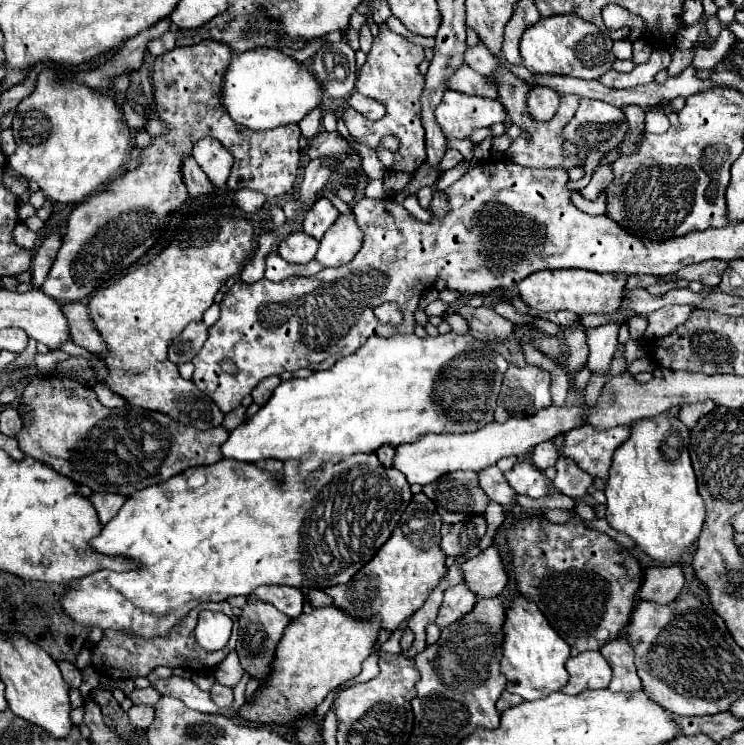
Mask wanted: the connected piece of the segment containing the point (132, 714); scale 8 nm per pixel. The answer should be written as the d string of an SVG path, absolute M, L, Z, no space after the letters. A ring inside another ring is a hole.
M147 704L131 706L127 716L129 716L131 724L135 724L137 728L149 728L153 718L155 718L155 706L147 706Z

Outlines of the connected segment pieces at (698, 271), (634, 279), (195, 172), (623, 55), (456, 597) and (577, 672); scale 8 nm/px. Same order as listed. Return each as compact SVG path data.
M707 260L707 262L699 262L699 264L689 264L685 266L683 270L679 270L675 276L663 276L665 282L671 282L671 280L699 280L707 286L717 286L721 282L721 274L725 272L727 268L727 262L723 260Z
M631 275L629 276L629 282L627 282L627 288L647 288L651 284L657 284L661 278L652 275Z
M187 158L187 162L183 162L183 180L185 180L185 186L191 194L191 198L195 198L195 200L211 196L215 192L213 184L209 182L205 172L199 168L199 164L193 158Z
M629 38L613 42L613 54L619 60L631 60L631 50L633 50L633 42Z
M463 582L457 584L457 586L453 586L453 588L449 588L449 590L445 592L443 604L441 604L441 608L439 608L439 616L437 616L437 620L435 620L437 628L443 630L443 628L447 628L449 624L461 620L465 614L469 614L469 612L473 610L475 600L477 600L477 598L463 586Z
M583 652L567 660L569 680L561 688L563 694L579 694L585 690L607 688L611 682L611 668L601 652Z

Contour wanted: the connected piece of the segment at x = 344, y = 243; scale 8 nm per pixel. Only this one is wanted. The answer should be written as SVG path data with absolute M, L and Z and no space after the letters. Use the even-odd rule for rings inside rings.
M353 212L339 214L335 224L325 232L315 260L323 266L345 266L355 258L363 244L363 230L357 226Z

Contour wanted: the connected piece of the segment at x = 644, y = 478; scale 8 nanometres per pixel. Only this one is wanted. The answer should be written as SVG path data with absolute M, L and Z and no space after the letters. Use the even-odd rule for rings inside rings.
M671 414L633 422L629 438L613 454L605 496L609 526L631 536L655 560L677 560L699 538L707 516L689 458L687 426Z

